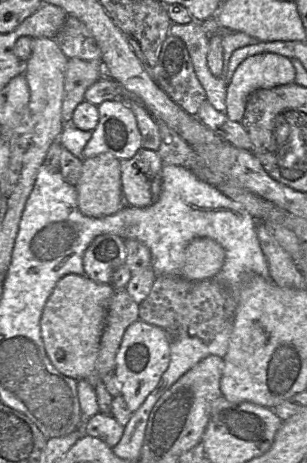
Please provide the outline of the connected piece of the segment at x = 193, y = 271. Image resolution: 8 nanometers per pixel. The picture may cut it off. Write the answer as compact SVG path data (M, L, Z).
M207 237L193 239L185 249L182 276L190 280L214 278L222 269L225 250Z

